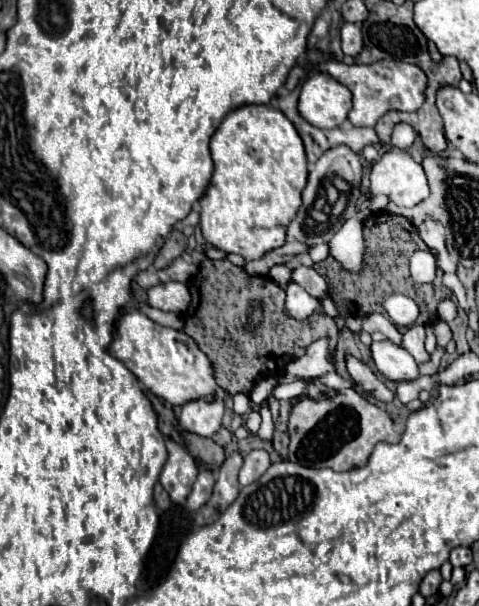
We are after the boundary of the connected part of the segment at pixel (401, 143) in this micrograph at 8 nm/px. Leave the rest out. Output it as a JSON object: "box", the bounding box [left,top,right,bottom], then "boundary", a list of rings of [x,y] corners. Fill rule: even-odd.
{"box":[390,124,416,150],"boundary":[[[398,124],[398,126],[394,128],[394,134],[392,134],[390,144],[392,144],[394,148],[406,150],[406,148],[412,146],[414,138],[416,138],[416,134],[414,134],[414,130],[412,130],[408,124]]]}

